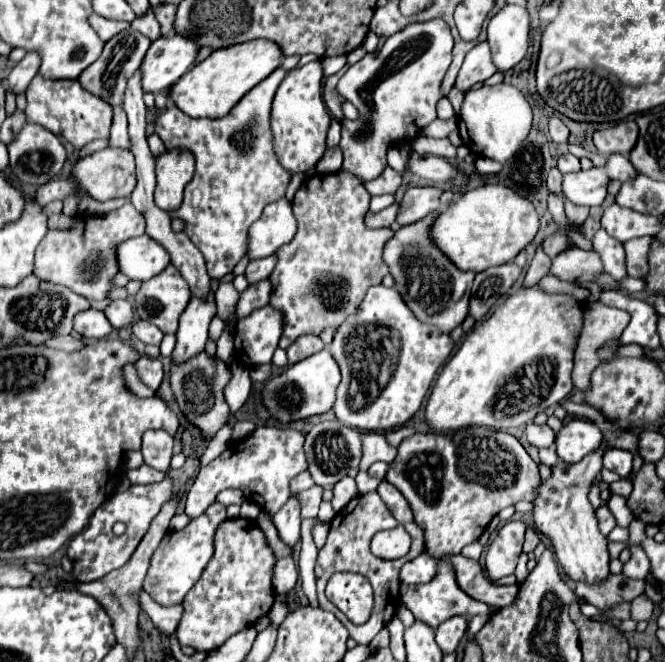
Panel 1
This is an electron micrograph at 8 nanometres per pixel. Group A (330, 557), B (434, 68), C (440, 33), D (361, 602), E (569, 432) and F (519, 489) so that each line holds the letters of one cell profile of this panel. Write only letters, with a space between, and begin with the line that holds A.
A
B C
D
E
F

